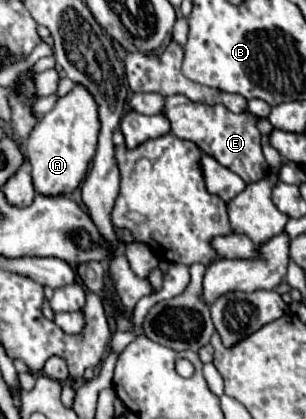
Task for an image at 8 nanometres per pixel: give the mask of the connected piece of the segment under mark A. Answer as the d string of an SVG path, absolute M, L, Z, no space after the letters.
M76 84L72 92L64 98L58 98L56 106L38 120L32 134L26 140L26 158L32 166L34 188L40 194L68 194L86 176L88 162L96 154L100 134L100 118L98 118L98 102L84 88Z

